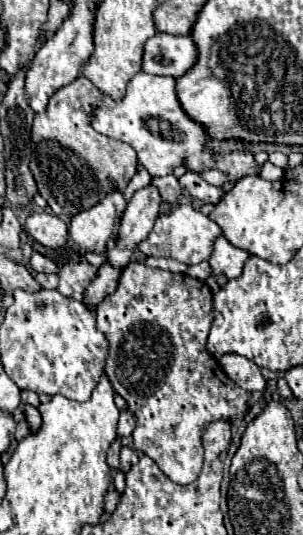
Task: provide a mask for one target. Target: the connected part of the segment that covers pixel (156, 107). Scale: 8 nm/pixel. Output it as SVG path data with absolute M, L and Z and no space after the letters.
M137 72L129 80L125 96L121 100L113 100L111 96L103 94L101 106L93 108L91 118L91 124L97 132L133 146L139 162L147 168L151 176L167 176L183 160L187 160L187 168L193 172L219 168L229 174L227 180L231 182L237 182L247 174L255 174L255 160L249 152L231 152L223 160L211 160L211 154L203 150L207 144L205 130L197 122L187 118L187 114L179 106L175 94L175 78Z

